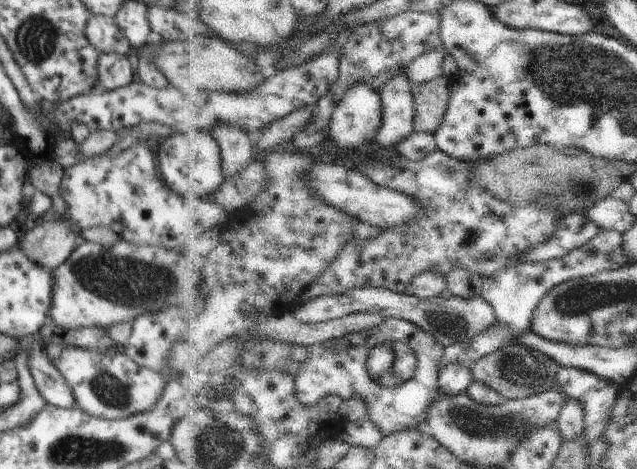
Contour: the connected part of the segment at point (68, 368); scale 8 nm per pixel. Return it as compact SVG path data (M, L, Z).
M65 347L53 364L65 377L83 412L104 419L117 420L152 409L160 399L167 379L163 374L139 366L124 352L105 355L81 347Z

